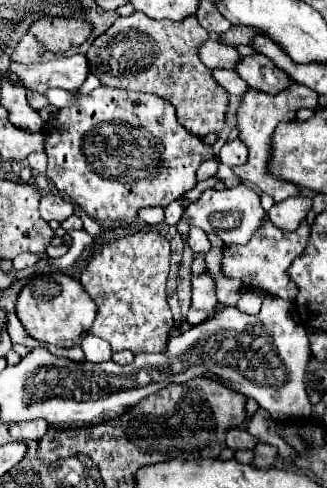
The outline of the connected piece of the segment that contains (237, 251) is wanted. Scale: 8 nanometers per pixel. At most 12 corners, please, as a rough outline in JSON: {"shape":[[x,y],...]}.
{"shape":[[268,216],[246,246],[226,246],[222,272],[296,300],[288,268],[310,236],[282,232]]}

